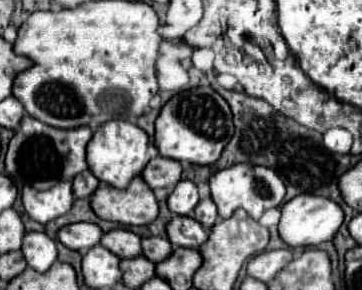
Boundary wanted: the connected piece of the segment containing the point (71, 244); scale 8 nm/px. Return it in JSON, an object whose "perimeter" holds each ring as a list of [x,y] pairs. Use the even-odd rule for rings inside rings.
{"perimeter":[[[72,223],[58,231],[58,239],[68,249],[86,251],[92,245],[98,245],[102,239],[102,229],[96,223]]]}

